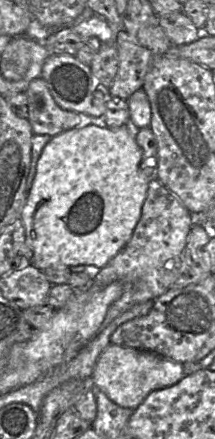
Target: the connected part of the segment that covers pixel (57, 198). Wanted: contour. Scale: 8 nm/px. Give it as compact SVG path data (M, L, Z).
M88 124L63 131L44 146L21 217L26 243L33 251L32 264L41 271L50 267L90 265L104 267L132 237L141 217L151 179L141 169L142 149L127 125Z

